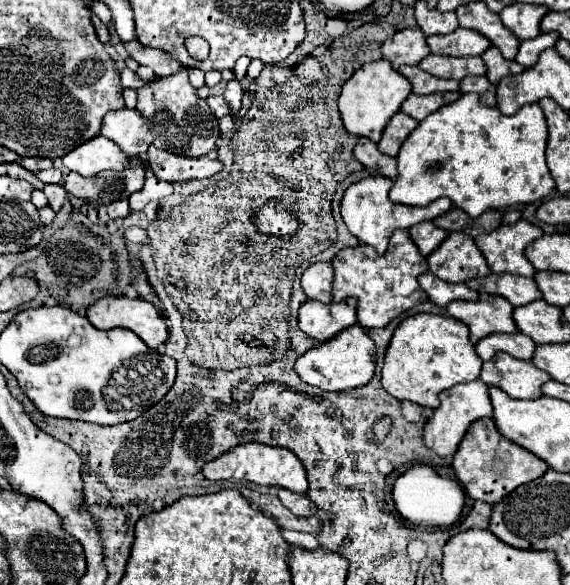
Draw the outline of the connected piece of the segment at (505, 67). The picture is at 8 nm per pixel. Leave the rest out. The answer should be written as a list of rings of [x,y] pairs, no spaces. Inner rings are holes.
[[[489,47],[481,57],[483,57],[485,65],[487,65],[487,79],[491,83],[499,83],[507,75],[525,71],[525,67],[521,67],[517,61],[503,59],[503,55],[501,55],[501,51],[497,51],[497,47]]]

